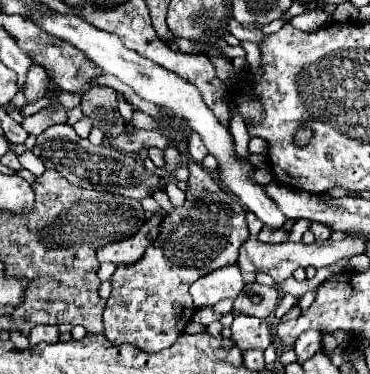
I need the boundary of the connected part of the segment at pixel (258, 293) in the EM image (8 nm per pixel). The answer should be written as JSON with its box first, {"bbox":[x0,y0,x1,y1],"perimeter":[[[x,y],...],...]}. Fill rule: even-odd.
{"bbox":[232,282,278,318],"perimeter":[[[254,282],[244,286],[242,294],[234,302],[232,312],[256,316],[256,318],[268,318],[274,312],[276,302],[278,302],[278,290],[274,286],[262,286]]]}

